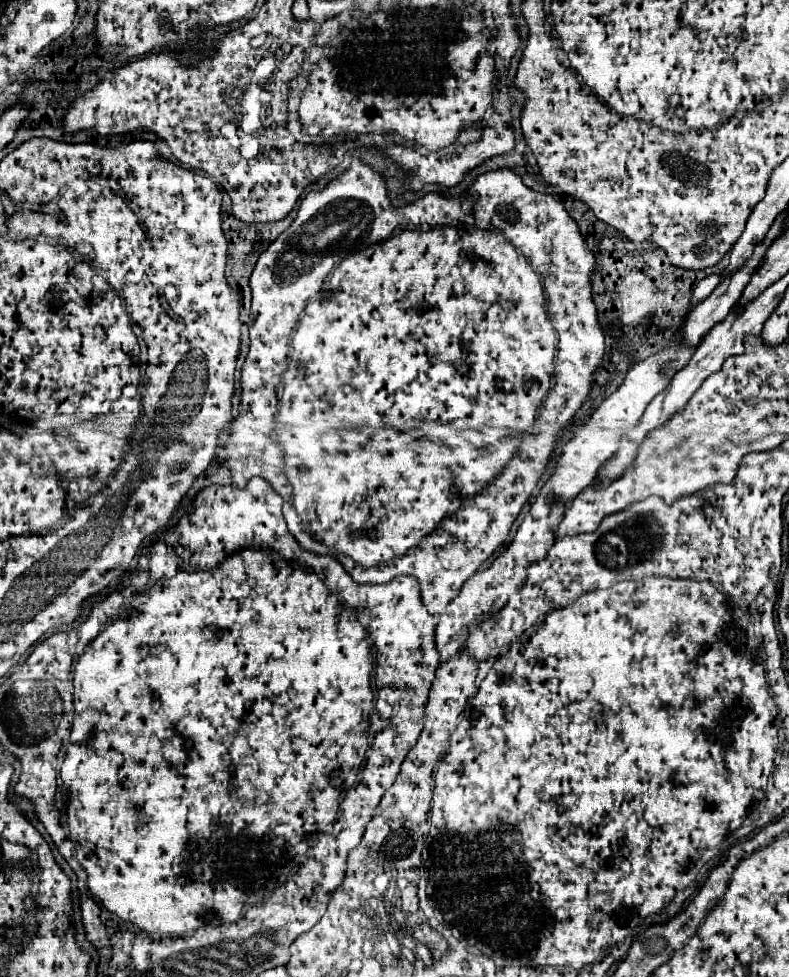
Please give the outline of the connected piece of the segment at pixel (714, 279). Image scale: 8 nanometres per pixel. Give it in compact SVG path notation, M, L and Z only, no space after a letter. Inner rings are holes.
M708 275L708 277L704 277L704 279L696 285L696 289L694 289L692 299L690 299L690 305L698 305L698 301L706 299L706 297L718 287L718 283L720 283L720 275Z

